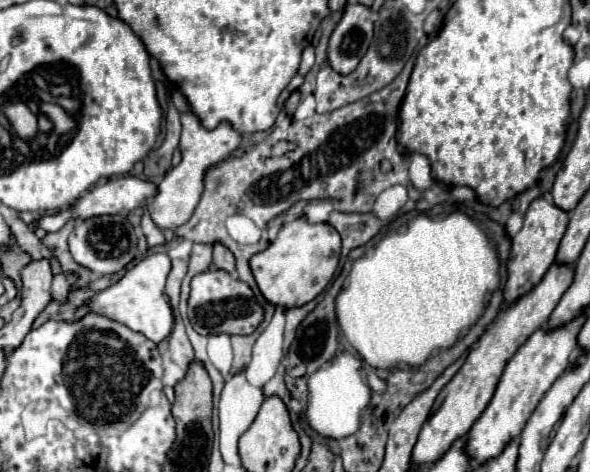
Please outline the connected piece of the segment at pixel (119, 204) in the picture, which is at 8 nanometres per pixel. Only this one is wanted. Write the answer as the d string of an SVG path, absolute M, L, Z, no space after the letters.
M112 177L112 179L108 179L106 183L96 185L96 187L88 189L88 191L84 191L84 193L76 199L76 203L72 203L70 207L60 209L60 211L54 213L54 215L42 215L42 217L30 221L28 227L30 227L30 231L44 229L46 233L54 233L54 231L60 231L68 221L90 219L90 217L100 217L100 215L116 215L116 213L122 213L122 211L132 211L132 209L140 207L144 199L152 197L152 195L154 195L154 189L156 189L154 183L142 181L142 179L138 179L138 177Z

